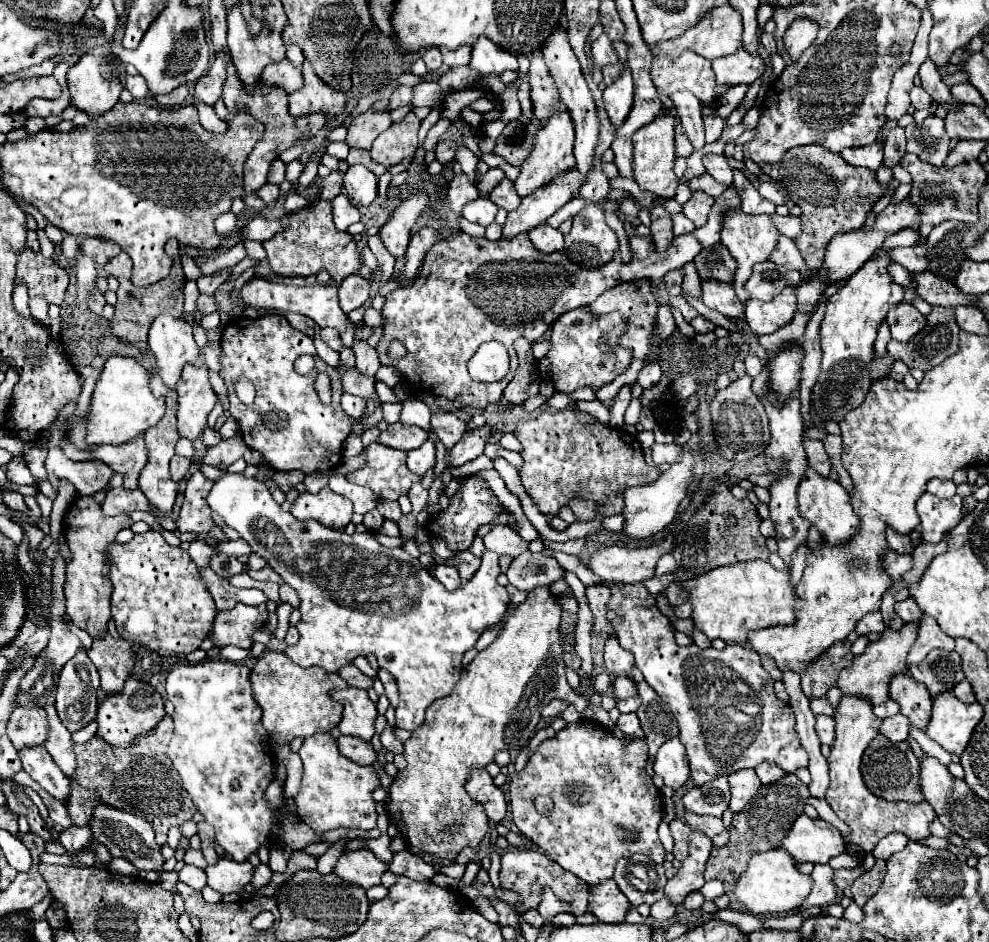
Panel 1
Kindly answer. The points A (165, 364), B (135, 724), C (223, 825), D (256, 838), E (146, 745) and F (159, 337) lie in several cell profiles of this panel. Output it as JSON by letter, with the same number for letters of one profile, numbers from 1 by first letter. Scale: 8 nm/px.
{"A":1,"B":2,"C":3,"D":3,"E":4,"F":1}

